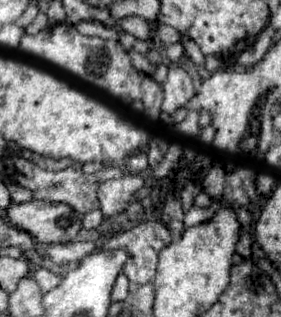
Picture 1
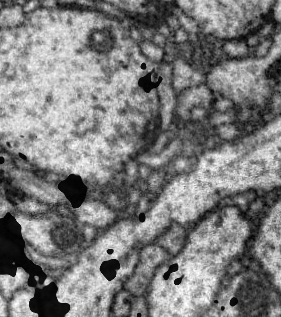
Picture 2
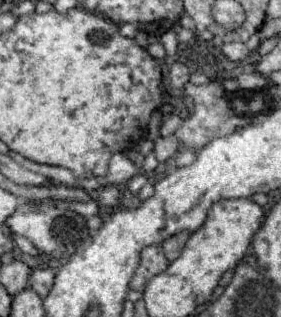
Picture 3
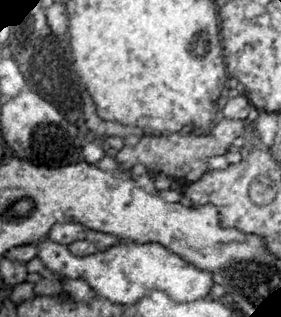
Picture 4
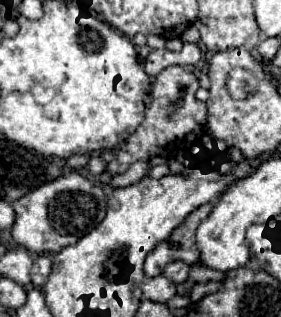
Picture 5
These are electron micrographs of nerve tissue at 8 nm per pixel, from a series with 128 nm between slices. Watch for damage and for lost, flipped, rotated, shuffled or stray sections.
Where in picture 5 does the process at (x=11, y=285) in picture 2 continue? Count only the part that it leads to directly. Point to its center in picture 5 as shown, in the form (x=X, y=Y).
(x=16, y=265)

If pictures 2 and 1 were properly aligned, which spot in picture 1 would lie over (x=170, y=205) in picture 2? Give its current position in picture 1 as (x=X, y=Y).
(x=176, y=190)

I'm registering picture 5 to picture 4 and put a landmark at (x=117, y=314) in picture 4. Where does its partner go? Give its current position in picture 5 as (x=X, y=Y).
(x=247, y=274)

